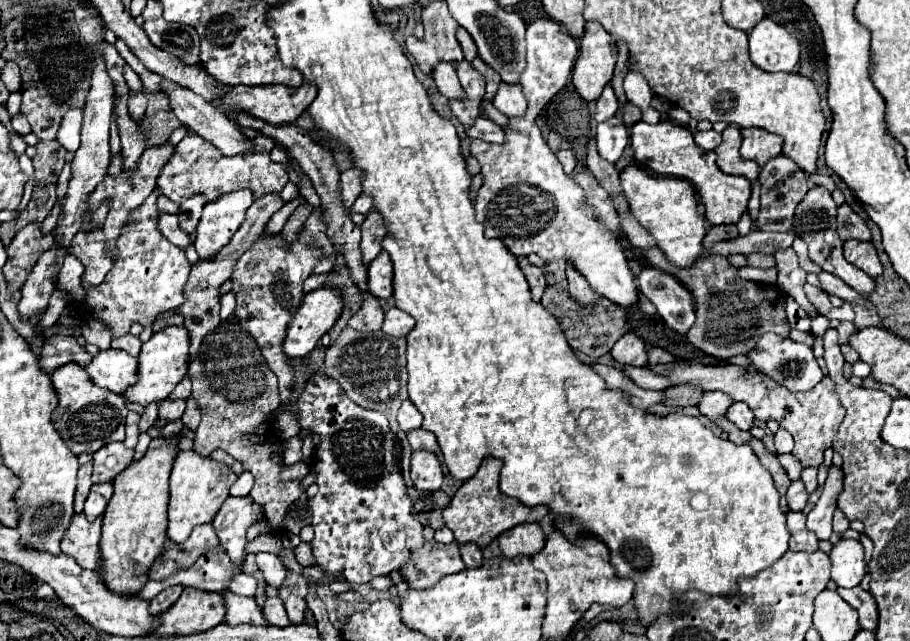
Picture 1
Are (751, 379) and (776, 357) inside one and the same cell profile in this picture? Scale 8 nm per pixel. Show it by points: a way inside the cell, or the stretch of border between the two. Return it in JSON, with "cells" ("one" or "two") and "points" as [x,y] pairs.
{"cells":"two","points":[[749,365],[769,376],[769,379],[783,384],[789,391],[794,392],[811,390],[825,378]]}

